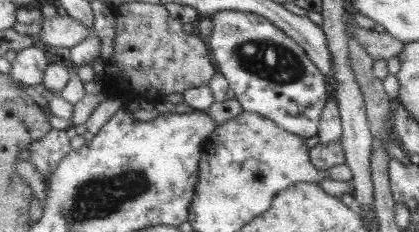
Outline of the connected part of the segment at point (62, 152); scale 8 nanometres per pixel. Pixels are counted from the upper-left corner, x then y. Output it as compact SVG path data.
M54 129L47 137L32 144L27 157L44 176L45 182L50 183L52 175L72 150L72 138L68 136L67 129Z

